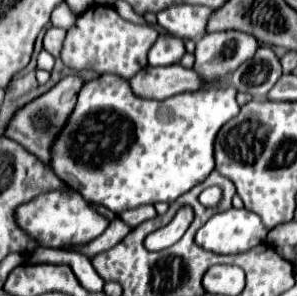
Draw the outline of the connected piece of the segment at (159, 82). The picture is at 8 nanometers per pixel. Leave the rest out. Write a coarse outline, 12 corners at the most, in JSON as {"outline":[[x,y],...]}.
{"outline":[[179,63],[145,67],[129,83],[139,97],[169,99],[205,89]]}

